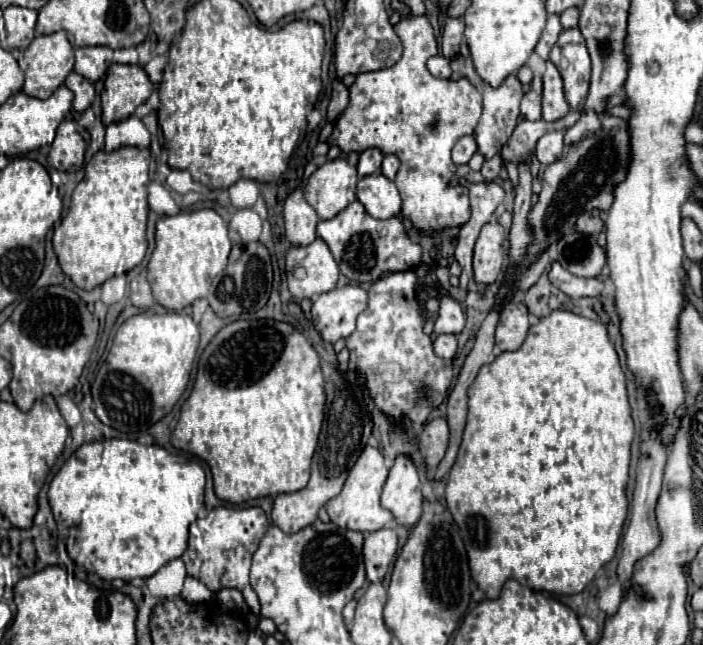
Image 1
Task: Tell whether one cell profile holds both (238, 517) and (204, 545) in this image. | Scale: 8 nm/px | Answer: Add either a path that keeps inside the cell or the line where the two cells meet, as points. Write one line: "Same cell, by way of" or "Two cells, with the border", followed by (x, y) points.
Same cell, by way of (225, 536)

